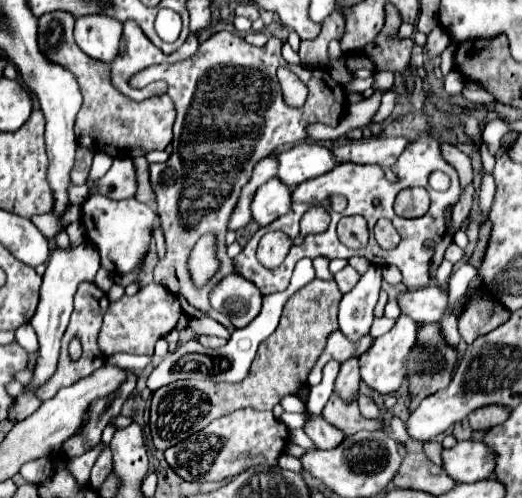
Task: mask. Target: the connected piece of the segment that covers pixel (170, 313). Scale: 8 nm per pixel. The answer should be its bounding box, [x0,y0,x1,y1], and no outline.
[99,284,181,356]

